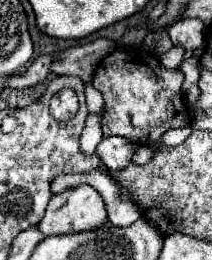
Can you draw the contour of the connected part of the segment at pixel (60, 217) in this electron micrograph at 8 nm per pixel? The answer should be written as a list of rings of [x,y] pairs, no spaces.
[[[77,185],[49,199],[45,217],[39,221],[43,235],[89,231],[107,221],[101,195],[91,185]]]

